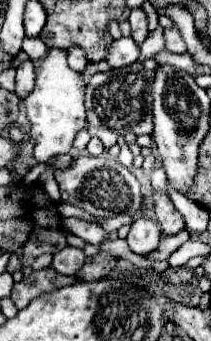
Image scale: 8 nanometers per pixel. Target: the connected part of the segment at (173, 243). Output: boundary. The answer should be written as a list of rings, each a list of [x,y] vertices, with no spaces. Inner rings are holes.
[[[183,229],[181,233],[177,233],[177,235],[171,235],[171,237],[163,237],[161,239],[161,245],[159,245],[159,249],[157,251],[153,251],[153,253],[149,253],[149,259],[153,259],[153,261],[165,261],[165,259],[169,259],[169,255],[179,247],[179,245],[183,245],[185,241],[187,241],[187,237],[189,237],[189,233]]]

